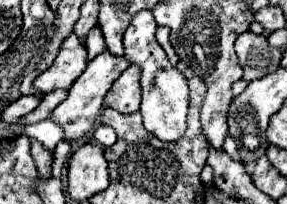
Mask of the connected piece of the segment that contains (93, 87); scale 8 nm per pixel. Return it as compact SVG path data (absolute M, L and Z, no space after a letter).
M108 51L100 53L96 59L88 61L88 67L84 69L84 73L78 77L78 81L74 81L74 85L70 87L68 91L68 97L52 111L50 115L50 121L58 123L62 129L64 129L64 141L74 141L74 139L80 139L84 137L92 125L96 123L98 115L100 115L100 109L102 109L102 101L104 101L104 95L108 93L110 85L114 83L114 79L120 77L120 73L128 67L128 61L124 57L114 57L110 55Z

